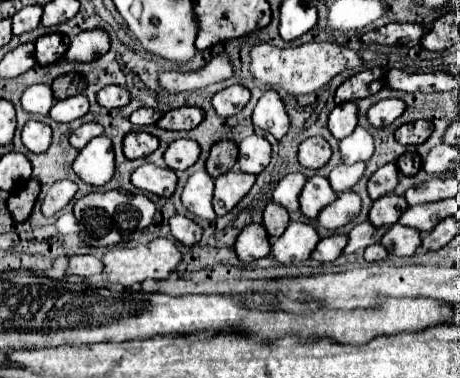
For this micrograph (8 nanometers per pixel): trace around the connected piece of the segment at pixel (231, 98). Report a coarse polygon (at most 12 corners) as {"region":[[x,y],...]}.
{"region":[[234,84],[212,98],[218,116],[240,112],[250,100],[246,86]]}

